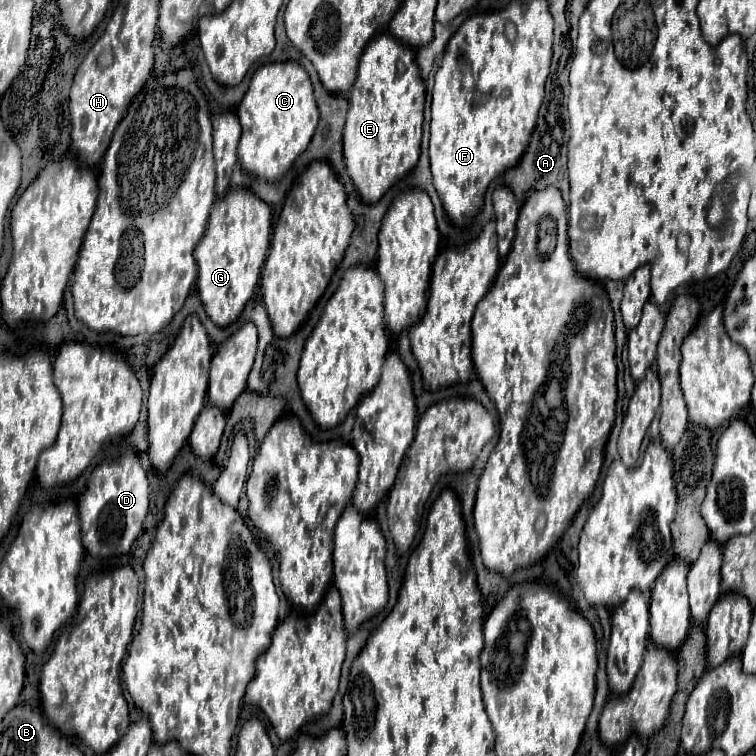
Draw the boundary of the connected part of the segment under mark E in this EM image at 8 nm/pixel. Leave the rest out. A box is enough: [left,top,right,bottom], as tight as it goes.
[343,33,425,203]

